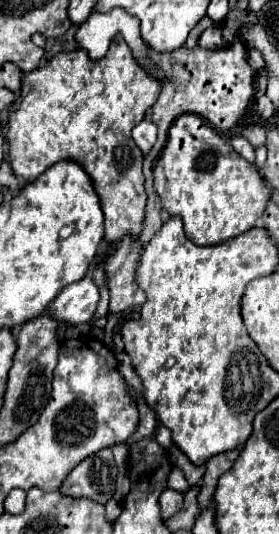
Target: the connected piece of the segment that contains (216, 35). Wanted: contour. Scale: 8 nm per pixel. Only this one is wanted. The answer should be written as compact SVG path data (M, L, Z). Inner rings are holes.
M218 27L206 29L206 31L200 35L198 45L204 47L204 49L218 49L218 47L222 47L222 45L224 45L224 41L222 41L222 29L218 29Z

